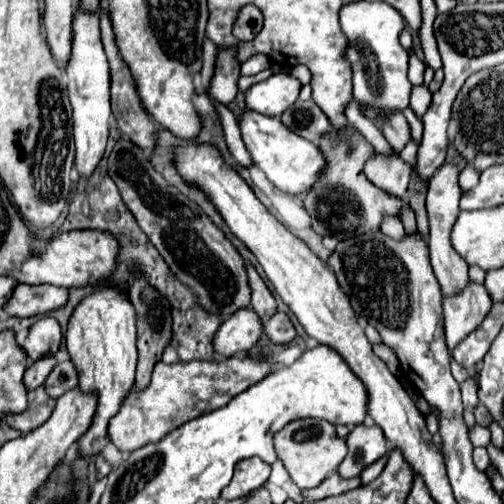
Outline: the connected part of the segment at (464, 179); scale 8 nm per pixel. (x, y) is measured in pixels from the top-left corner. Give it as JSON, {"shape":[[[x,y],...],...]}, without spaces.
{"shape":[[[466,165],[458,178],[458,183],[462,191],[467,192],[475,187],[479,182],[479,176],[480,175],[474,166]]]}

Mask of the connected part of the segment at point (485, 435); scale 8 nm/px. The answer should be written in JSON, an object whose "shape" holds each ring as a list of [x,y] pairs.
{"shape":[[[475,424],[473,428],[469,428],[469,438],[471,438],[473,446],[487,446],[489,440],[491,440],[491,434],[489,434],[487,428]]]}

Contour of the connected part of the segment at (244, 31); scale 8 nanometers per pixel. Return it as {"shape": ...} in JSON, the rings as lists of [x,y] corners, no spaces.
{"shape":[[[247,4],[237,14],[237,20],[233,24],[233,36],[237,40],[249,42],[261,32],[261,28],[263,28],[263,14],[261,14],[261,10],[257,6],[253,6],[253,4]]]}

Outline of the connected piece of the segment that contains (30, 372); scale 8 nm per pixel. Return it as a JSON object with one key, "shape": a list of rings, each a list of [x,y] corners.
{"shape":[[[47,356],[47,358],[41,358],[41,360],[33,362],[33,364],[27,368],[25,378],[23,378],[27,392],[33,392],[39,384],[43,384],[45,378],[49,376],[49,372],[53,370],[53,366],[55,366],[55,358],[53,358],[53,356]]]}

